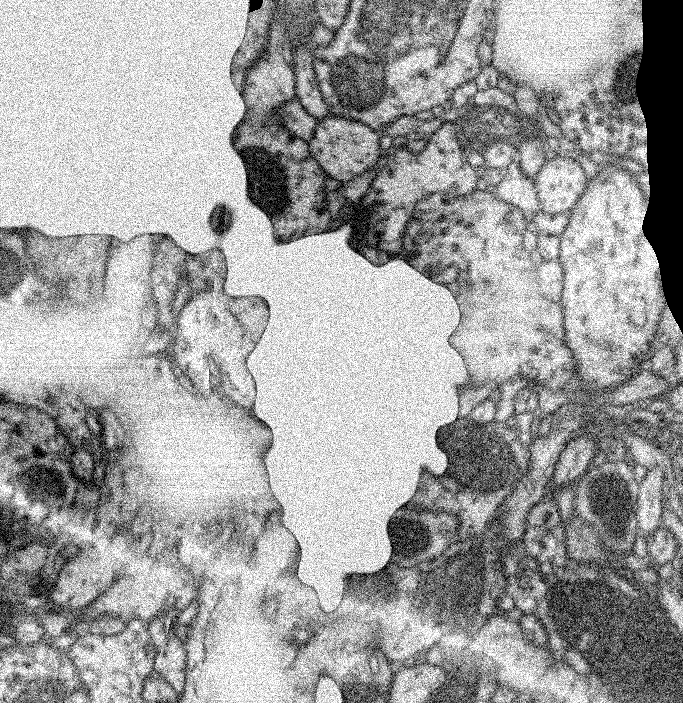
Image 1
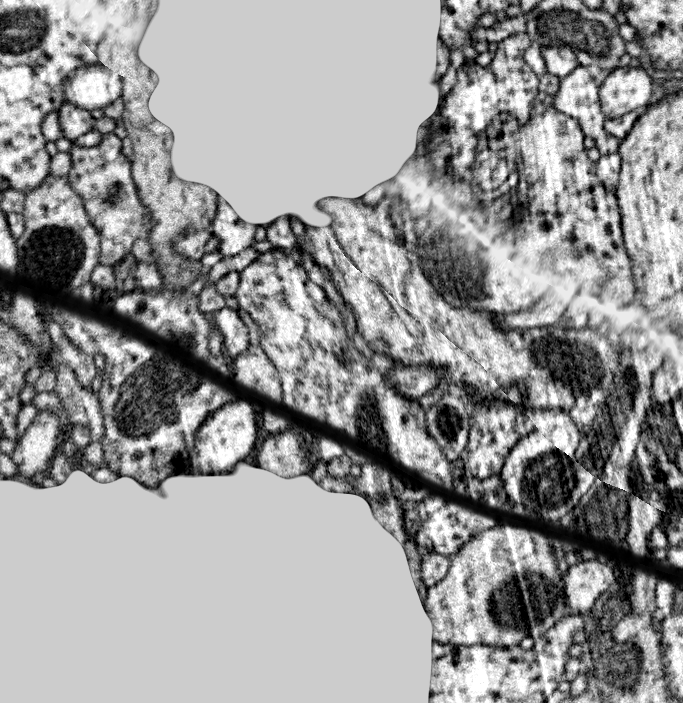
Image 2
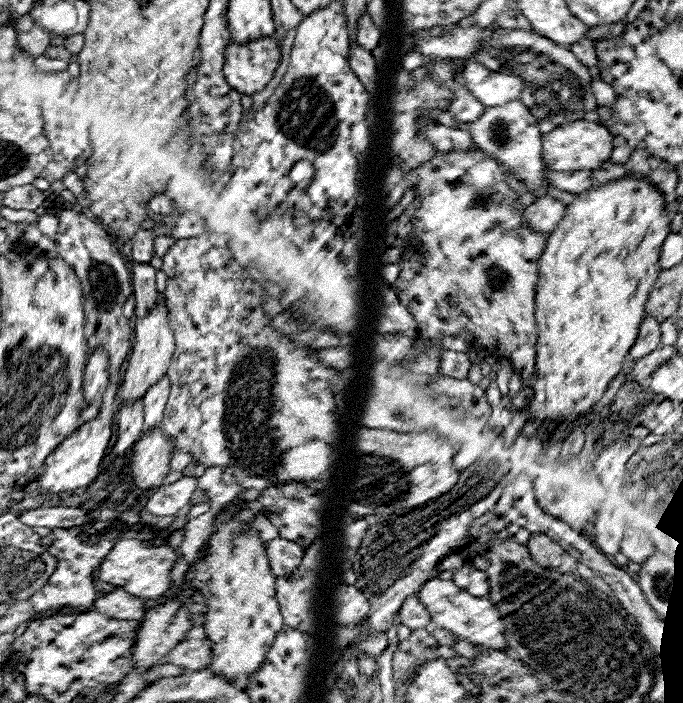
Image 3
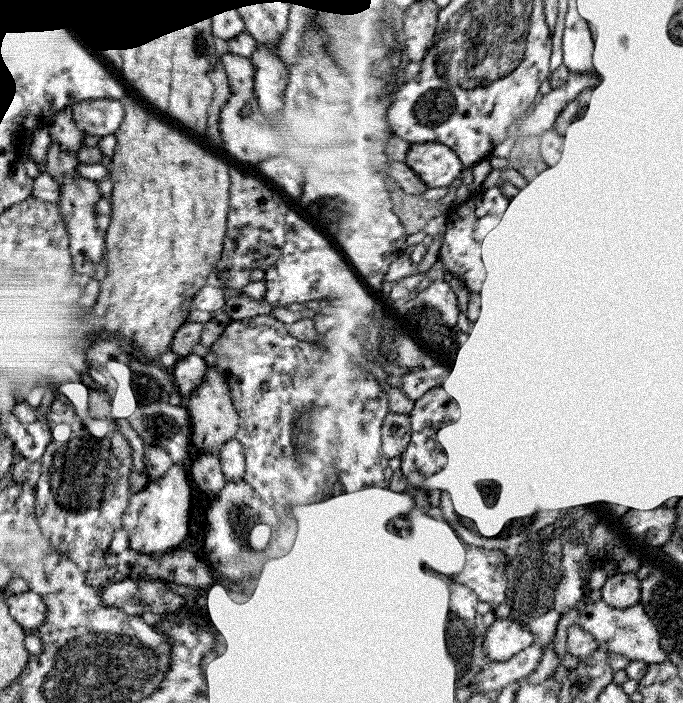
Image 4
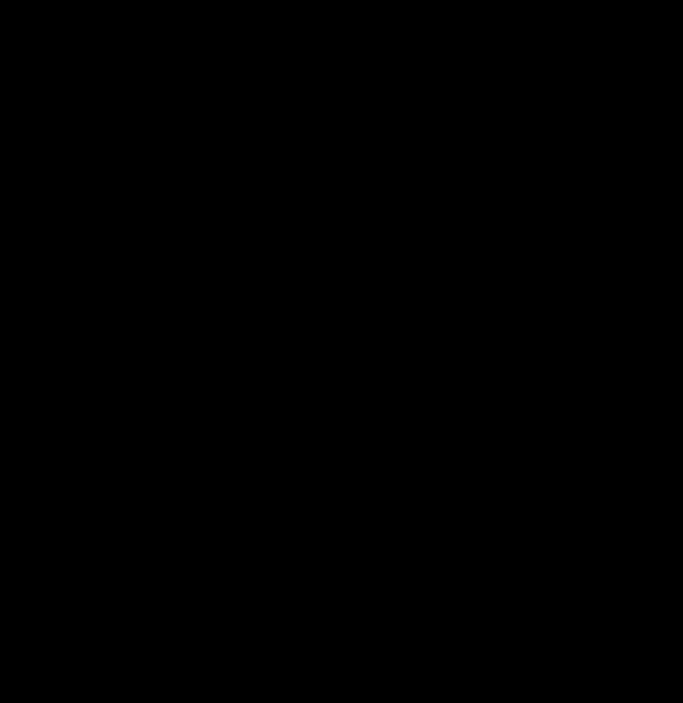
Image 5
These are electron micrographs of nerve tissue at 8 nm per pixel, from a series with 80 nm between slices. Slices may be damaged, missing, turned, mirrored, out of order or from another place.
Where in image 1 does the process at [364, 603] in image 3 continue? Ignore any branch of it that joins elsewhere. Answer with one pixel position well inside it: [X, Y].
[411, 687]

